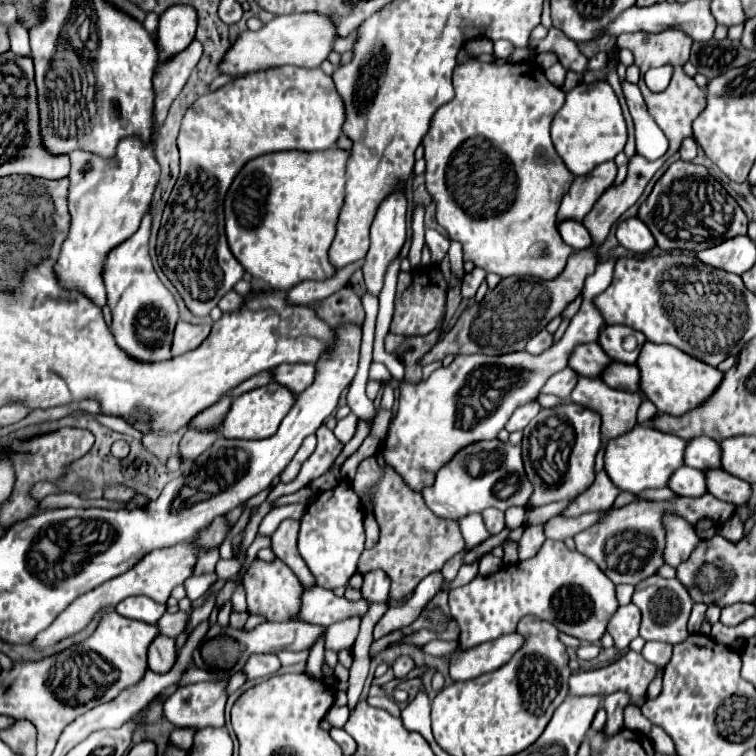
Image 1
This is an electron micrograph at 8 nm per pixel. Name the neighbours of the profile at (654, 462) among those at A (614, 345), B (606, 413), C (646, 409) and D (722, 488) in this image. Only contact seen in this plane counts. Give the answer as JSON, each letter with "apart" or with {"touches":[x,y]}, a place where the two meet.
{"A":"apart","B":{"touches":[611,439]},"C":{"touches":[643,424]},"D":"apart"}

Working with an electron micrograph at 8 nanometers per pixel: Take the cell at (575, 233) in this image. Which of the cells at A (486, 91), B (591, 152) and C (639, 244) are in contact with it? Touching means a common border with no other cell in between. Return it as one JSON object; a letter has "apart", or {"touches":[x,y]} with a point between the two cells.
{"A":{"touches":[563,239]},"B":"apart","C":"apart"}

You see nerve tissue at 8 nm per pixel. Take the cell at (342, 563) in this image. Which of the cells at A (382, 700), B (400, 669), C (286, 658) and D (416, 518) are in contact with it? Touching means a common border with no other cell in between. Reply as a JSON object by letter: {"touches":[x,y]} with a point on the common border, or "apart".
{"A":"apart","B":"apart","C":"apart","D":{"touches":[355,490]}}

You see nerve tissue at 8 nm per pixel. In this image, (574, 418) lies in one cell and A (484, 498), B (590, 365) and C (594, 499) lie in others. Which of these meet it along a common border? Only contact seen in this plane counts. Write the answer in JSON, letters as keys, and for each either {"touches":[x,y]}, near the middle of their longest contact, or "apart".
{"A":{"touches":[527,475]},"B":"apart","C":{"touches":[587,488]}}

